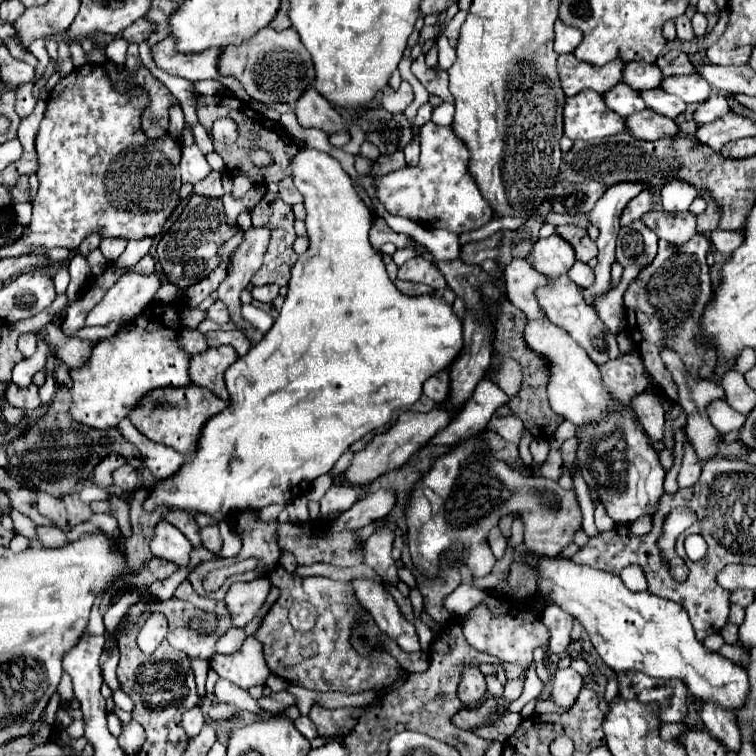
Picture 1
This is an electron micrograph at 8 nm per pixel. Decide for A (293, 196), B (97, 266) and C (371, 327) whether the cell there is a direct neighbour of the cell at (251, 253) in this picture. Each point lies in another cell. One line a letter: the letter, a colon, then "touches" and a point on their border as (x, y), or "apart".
A: apart
B: apart
C: touches (259, 340)

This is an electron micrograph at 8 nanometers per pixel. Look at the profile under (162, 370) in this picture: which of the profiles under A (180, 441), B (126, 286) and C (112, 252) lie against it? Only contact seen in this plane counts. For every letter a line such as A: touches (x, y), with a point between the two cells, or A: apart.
A: touches (153, 388)
B: touches (139, 314)
C: apart

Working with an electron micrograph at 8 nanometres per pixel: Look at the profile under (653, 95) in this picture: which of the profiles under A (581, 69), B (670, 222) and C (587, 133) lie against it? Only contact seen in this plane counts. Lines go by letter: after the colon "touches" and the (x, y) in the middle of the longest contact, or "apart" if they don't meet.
A: apart
B: apart
C: apart

